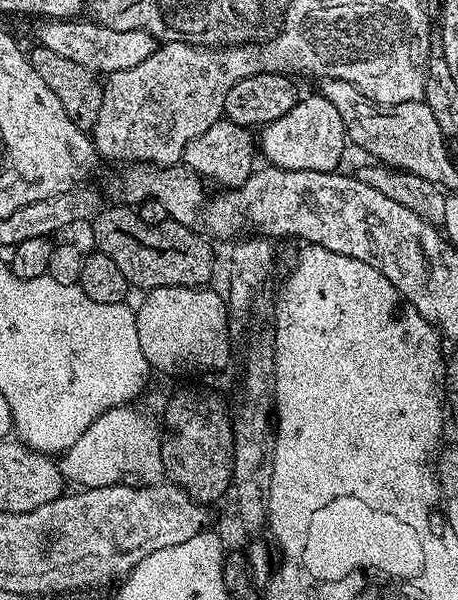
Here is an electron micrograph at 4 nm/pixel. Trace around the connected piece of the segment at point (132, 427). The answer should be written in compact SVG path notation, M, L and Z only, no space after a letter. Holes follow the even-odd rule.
M125 405L107 410L98 417L74 441L70 449L64 451L59 458L60 471L67 482L75 486L90 489L115 486L123 482L122 475L136 477L138 475L156 475L163 472L160 461L159 434L153 425L131 406ZM120 437L120 443L110 443ZM128 441L128 443L122 443Z

